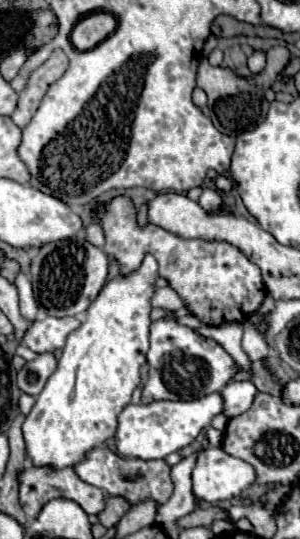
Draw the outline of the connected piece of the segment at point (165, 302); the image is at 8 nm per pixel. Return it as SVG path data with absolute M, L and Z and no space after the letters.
M163 282L163 286L155 290L155 296L151 298L151 306L153 306L153 308L165 308L165 310L169 310L169 312L175 312L175 310L183 308L183 302L181 302L181 298L177 296L177 292L173 292L173 290L167 286L167 282Z

